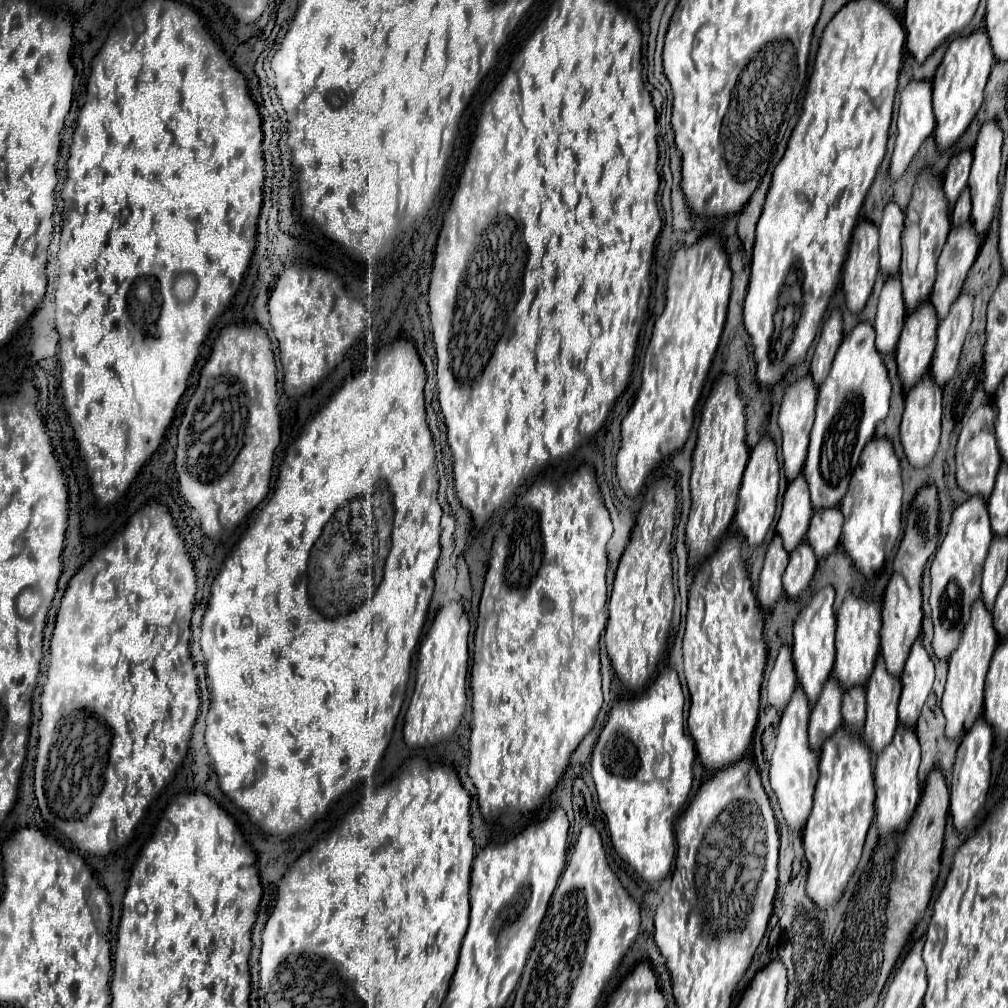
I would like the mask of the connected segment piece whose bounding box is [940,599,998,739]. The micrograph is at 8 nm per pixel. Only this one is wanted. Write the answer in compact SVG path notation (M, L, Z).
M978 599L972 605L970 621L962 631L960 643L948 659L948 679L946 679L946 687L944 687L940 707L942 707L942 713L946 717L946 735L950 739L954 739L954 737L962 739L966 735L966 731L970 729L970 725L982 715L984 679L986 679L986 671L988 671L988 665L990 665L990 659L992 659L992 653L996 649L996 643L998 643L998 633L992 625L990 611Z

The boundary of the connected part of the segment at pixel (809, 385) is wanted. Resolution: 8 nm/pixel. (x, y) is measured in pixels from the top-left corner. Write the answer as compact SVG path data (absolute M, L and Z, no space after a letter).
M806 375L806 377L798 379L796 383L792 383L784 391L784 397L782 397L778 425L780 425L780 431L782 431L782 457L784 457L784 473L786 473L788 481L792 481L802 471L802 467L804 467L806 449L808 449L808 435L810 435L812 421L814 421L816 393L818 393L818 387L814 385L812 377Z

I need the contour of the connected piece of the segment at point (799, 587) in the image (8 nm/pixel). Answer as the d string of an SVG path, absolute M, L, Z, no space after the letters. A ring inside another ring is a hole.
M804 541L790 553L790 563L782 577L786 595L796 599L808 587L814 575L814 569L816 569L816 555L810 549L810 545Z

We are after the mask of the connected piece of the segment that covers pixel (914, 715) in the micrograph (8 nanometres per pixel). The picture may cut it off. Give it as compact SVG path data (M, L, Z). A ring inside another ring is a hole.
M922 635L914 641L910 649L900 681L902 697L898 705L898 719L902 725L914 727L934 681L934 663L922 645Z

